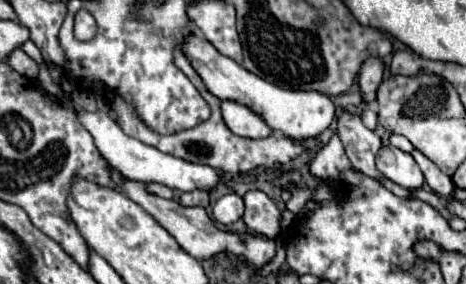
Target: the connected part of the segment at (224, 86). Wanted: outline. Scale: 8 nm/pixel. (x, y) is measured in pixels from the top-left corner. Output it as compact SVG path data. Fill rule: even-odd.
M191 34L187 42L181 46L181 50L189 56L193 68L203 78L205 86L211 94L215 94L219 100L233 100L247 108L251 108L257 116L261 116L267 126L275 132L281 132L289 136L291 140L307 140L317 138L335 118L335 106L329 96L319 92L305 92L305 90L283 90L279 86L273 86L271 82L255 76L253 72L245 70L235 60L219 54L211 42L205 38Z

